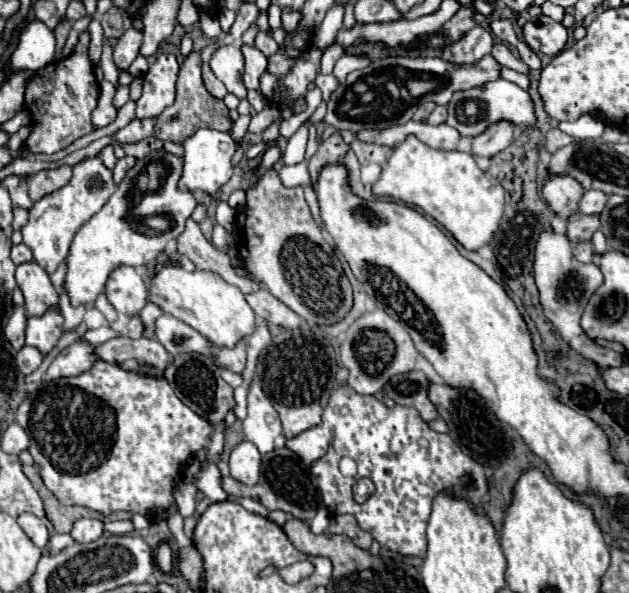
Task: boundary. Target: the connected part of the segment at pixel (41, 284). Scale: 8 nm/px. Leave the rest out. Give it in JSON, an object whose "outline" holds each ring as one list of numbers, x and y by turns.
{"outline":[[35,262,17,266,17,286,23,290,25,308,31,316,43,316,49,308,59,306,59,294,49,280,49,274]]}

